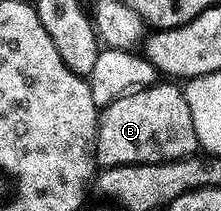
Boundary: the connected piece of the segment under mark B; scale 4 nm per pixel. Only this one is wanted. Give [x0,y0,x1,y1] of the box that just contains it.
[97,84,199,167]

